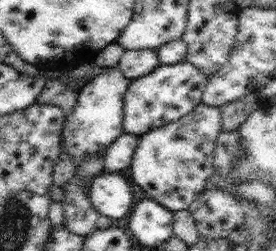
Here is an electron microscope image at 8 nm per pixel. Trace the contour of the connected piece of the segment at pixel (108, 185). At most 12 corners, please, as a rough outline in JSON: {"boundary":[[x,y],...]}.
{"boundary":[[119,171],[103,172],[88,188],[91,204],[117,220],[134,207]]}

